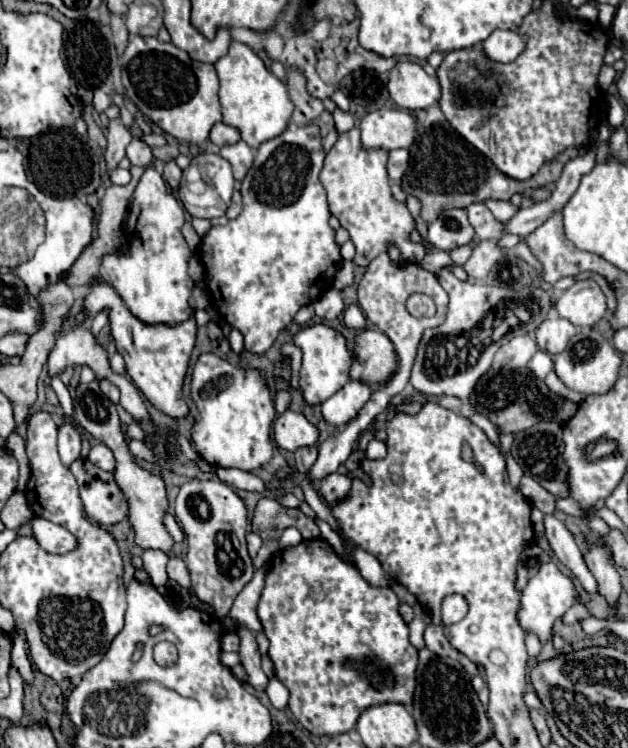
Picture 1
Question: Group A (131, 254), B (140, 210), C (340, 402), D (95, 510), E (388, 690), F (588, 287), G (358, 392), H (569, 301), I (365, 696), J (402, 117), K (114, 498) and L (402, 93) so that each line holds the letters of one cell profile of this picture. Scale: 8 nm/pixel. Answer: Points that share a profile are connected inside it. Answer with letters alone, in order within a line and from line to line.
A B
C G
D K
E I
F H
J
L

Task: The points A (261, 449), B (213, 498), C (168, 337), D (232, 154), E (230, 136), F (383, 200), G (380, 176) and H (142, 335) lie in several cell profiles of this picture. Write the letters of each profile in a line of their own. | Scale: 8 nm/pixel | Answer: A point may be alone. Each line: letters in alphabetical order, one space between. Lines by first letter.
A
B
C H
D
E
F G

